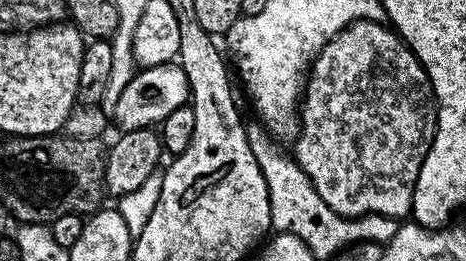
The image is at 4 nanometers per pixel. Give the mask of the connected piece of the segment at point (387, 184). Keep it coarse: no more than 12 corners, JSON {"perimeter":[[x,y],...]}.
{"perimeter":[[384,22],[306,75],[296,165],[342,218],[412,212],[436,96]]}

